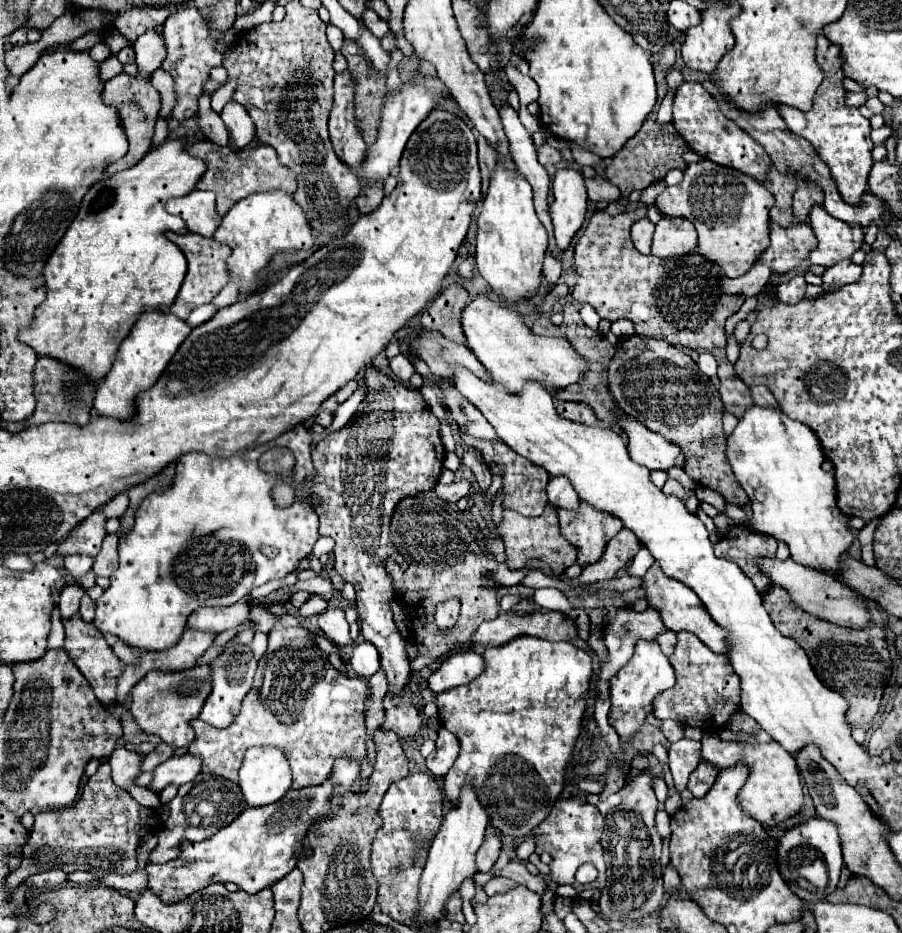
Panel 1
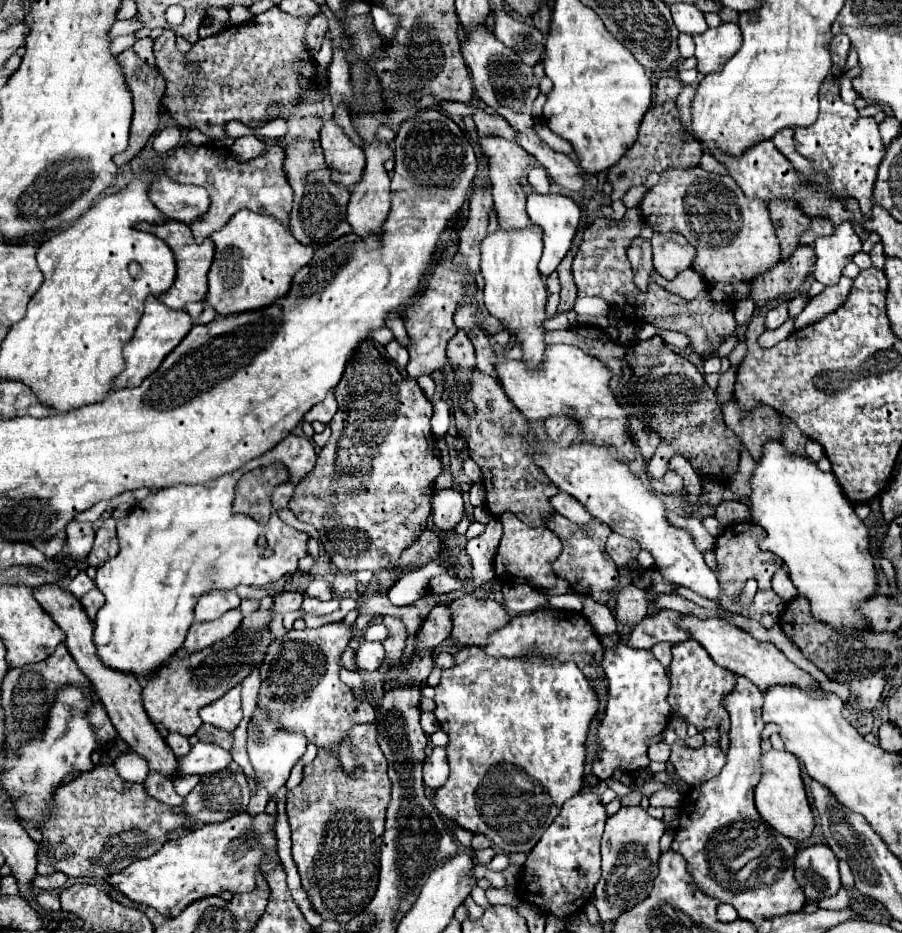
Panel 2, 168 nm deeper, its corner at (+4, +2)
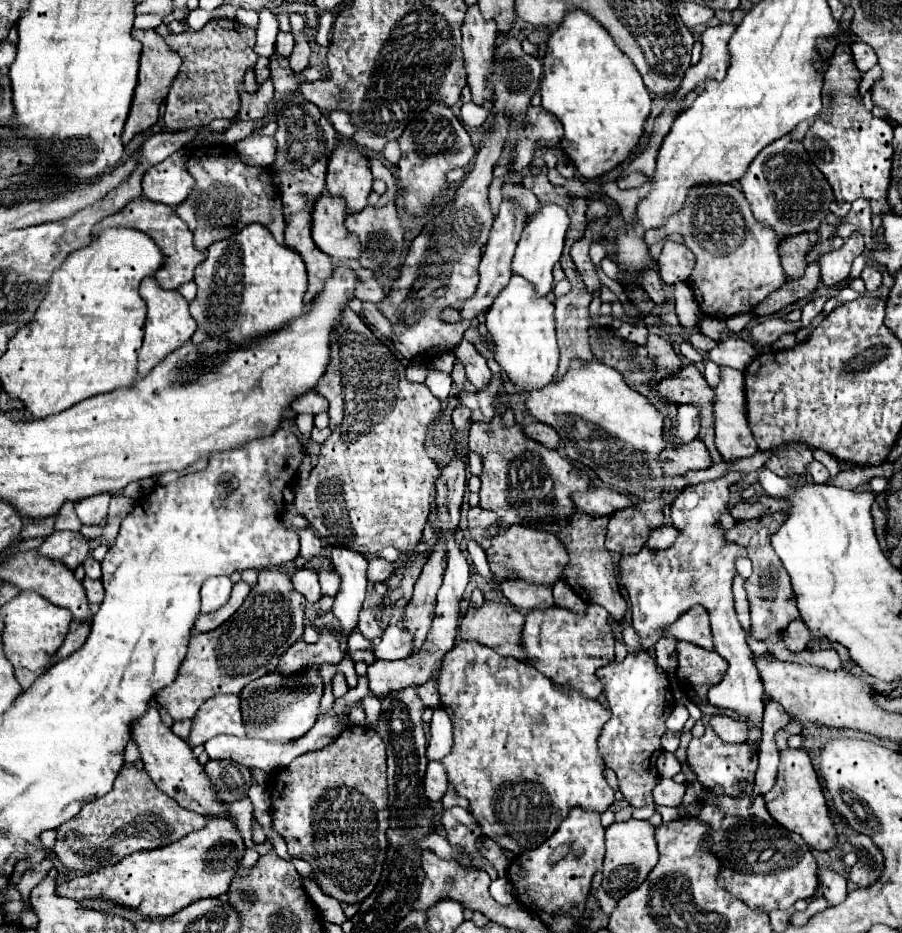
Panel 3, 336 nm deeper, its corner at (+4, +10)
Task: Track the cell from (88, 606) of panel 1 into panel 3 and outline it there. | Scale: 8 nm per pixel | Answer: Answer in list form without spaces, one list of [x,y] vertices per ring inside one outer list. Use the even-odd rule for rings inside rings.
[[[84,578],[82,580],[84,588],[86,588],[86,594],[88,594],[88,600],[94,602],[94,604],[100,604],[102,598],[104,598],[104,588],[102,588],[102,582],[100,580],[90,580],[90,578]]]

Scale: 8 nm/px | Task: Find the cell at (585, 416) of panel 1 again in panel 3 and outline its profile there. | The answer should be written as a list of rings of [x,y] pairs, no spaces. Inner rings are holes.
[[[532,422],[532,424],[526,424],[524,430],[526,430],[526,434],[528,434],[532,440],[536,440],[536,442],[540,442],[540,444],[544,444],[544,446],[556,448],[558,442],[560,442],[560,436],[558,436],[558,434],[554,432],[554,428],[550,428],[548,424]]]

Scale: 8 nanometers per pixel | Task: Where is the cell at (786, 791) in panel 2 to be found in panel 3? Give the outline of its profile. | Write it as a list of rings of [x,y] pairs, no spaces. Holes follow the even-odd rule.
[[[786,748],[780,752],[780,772],[776,776],[774,788],[764,794],[764,800],[770,816],[784,828],[798,832],[808,846],[816,850],[830,850],[836,844],[836,830],[830,820],[818,776],[812,768],[812,762],[806,750]]]

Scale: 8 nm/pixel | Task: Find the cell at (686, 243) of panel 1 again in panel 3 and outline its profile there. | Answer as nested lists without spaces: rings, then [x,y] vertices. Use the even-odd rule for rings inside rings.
[[[666,240],[658,258],[658,274],[666,284],[684,282],[690,278],[694,266],[694,254],[686,248],[686,244],[678,244],[674,240]]]

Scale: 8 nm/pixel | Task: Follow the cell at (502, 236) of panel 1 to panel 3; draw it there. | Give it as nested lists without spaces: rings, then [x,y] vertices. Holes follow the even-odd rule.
[[[512,274],[510,282],[494,298],[486,314],[486,326],[496,342],[496,362],[518,390],[546,386],[558,368],[558,344],[554,334],[554,304],[548,296],[534,296],[534,284]]]

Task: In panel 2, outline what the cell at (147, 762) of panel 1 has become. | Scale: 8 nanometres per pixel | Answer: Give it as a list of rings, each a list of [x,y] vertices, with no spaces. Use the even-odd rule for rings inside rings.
[[[170,732],[170,734],[166,736],[166,742],[168,742],[168,746],[176,752],[178,758],[184,756],[184,754],[192,748],[190,738],[188,738],[188,736],[182,736],[182,734],[178,734],[178,732]]]

